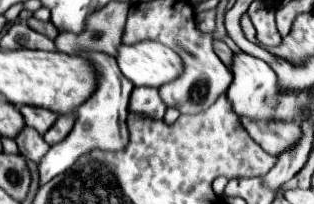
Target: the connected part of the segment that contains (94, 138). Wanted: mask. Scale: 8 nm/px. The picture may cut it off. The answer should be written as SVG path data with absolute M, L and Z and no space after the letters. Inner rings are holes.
M79 51L79 55L93 65L97 75L97 85L91 97L77 107L77 121L73 131L61 143L53 145L47 151L47 155L39 161L39 185L45 185L55 175L67 171L85 151L91 151L93 147L121 149L129 141L125 119L127 119L127 105L129 105L133 83L121 75L121 69L113 55L107 55L101 51Z

